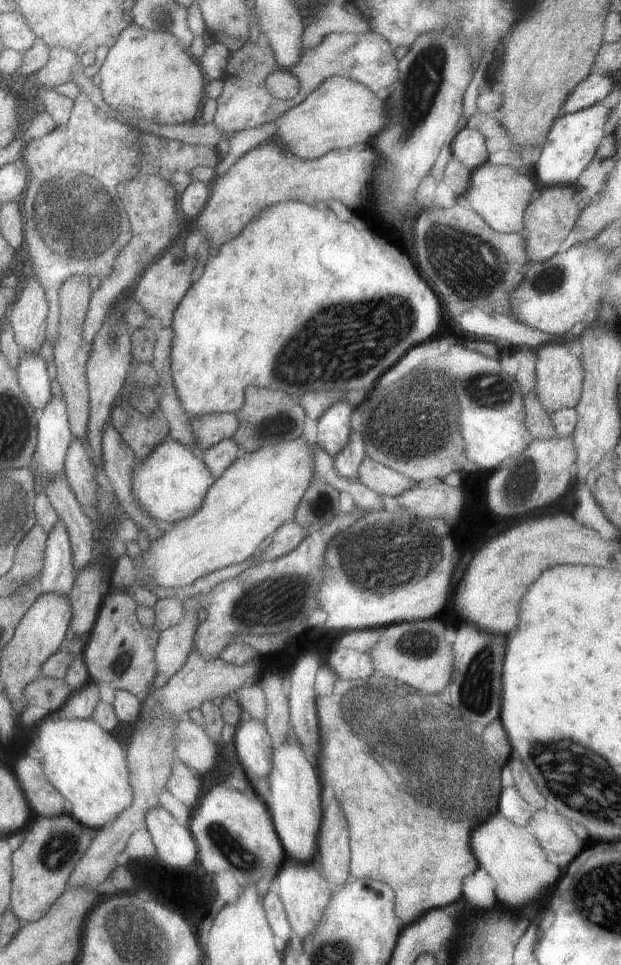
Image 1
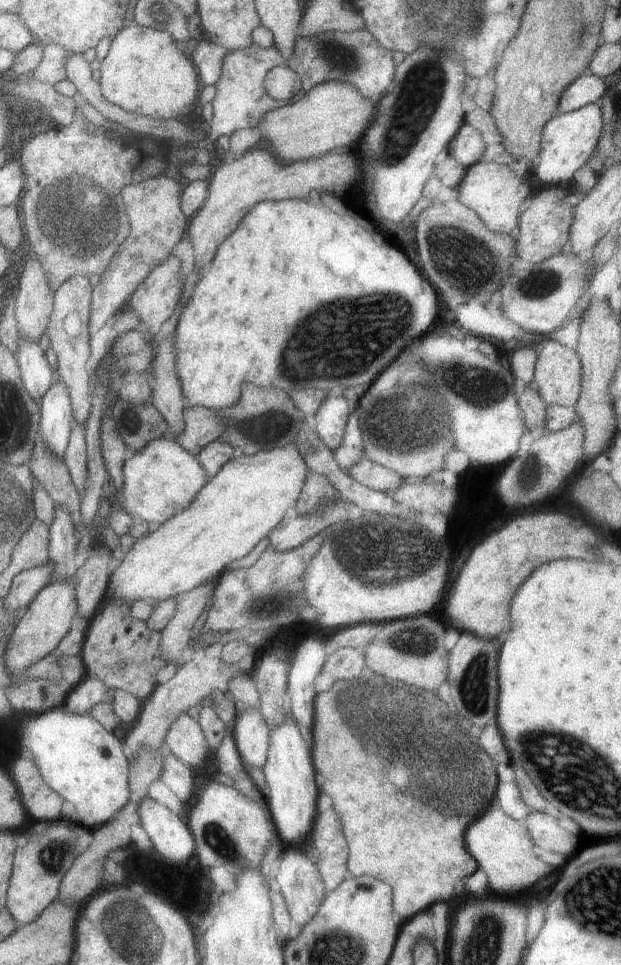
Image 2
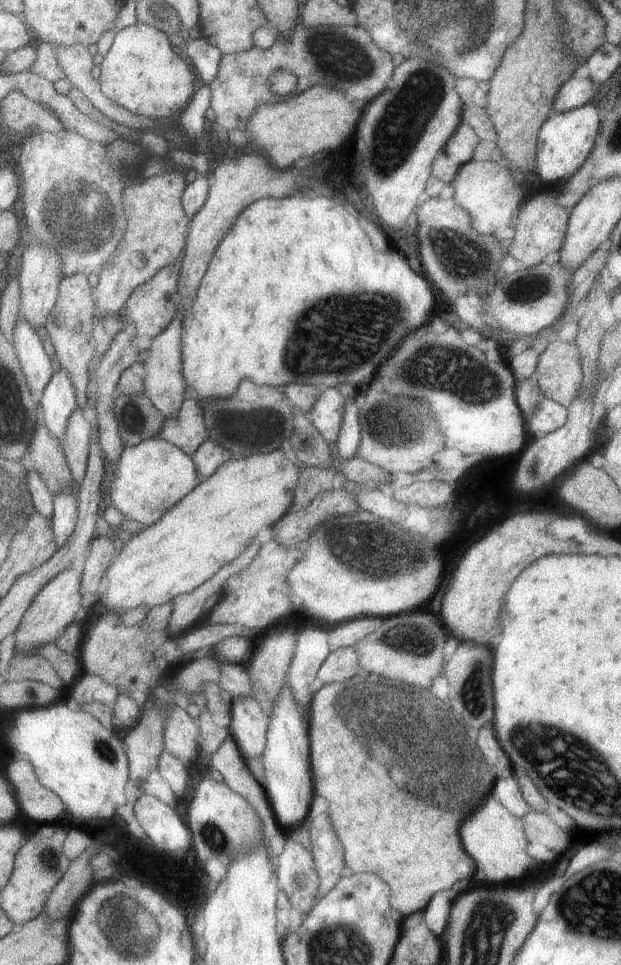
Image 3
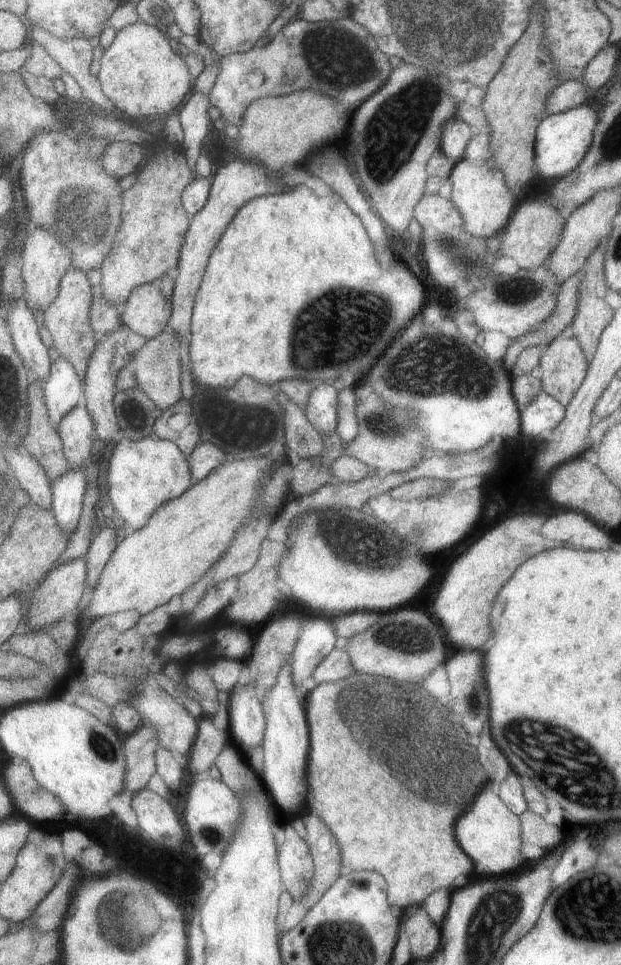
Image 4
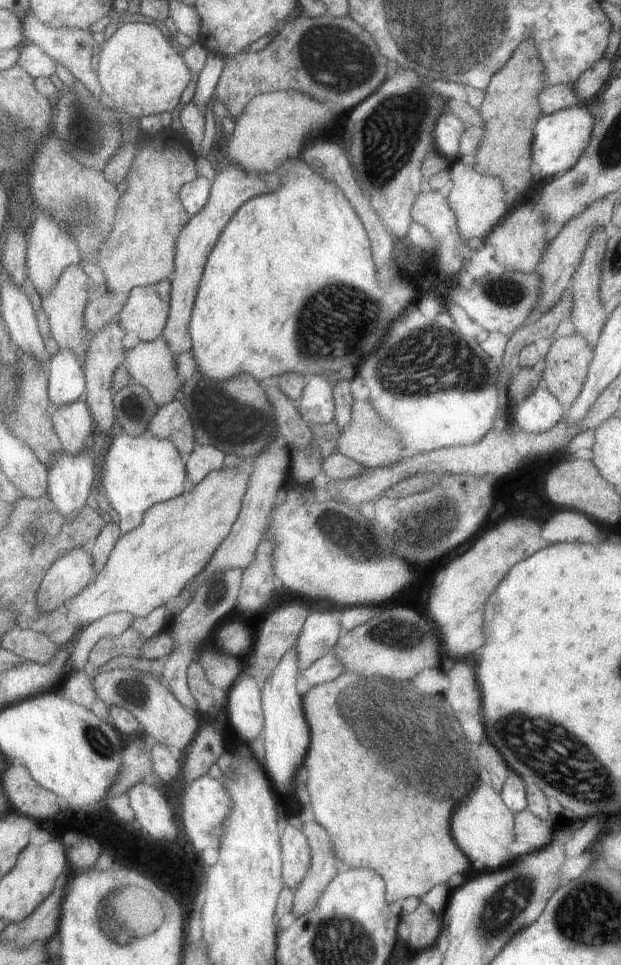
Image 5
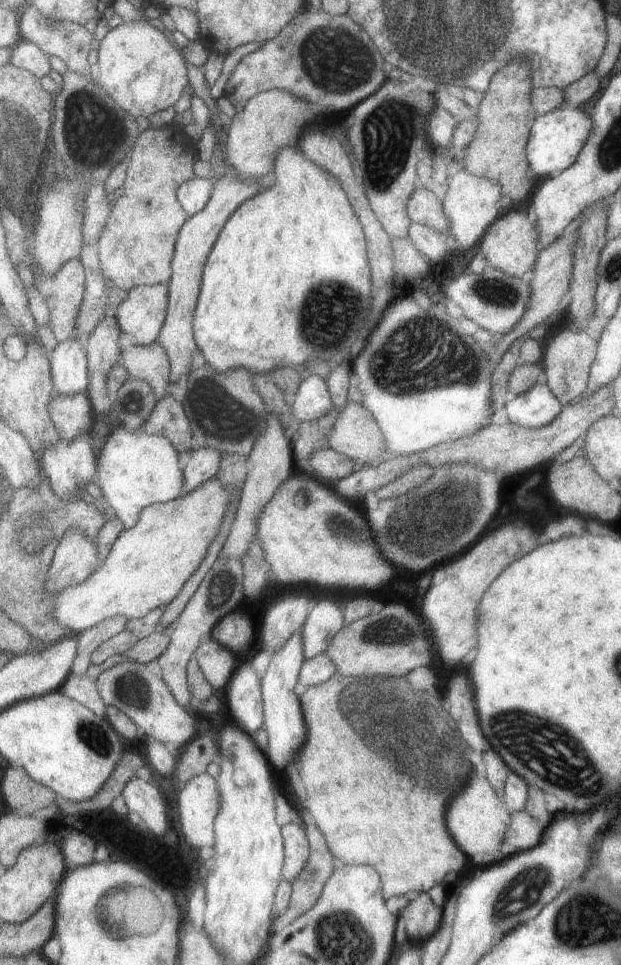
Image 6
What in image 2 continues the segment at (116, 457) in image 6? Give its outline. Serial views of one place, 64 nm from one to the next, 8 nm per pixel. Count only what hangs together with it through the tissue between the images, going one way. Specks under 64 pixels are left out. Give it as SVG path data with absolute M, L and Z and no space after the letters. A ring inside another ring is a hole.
M151 440L141 450L131 452L131 456L123 462L123 484L115 492L115 506L131 514L135 522L145 520L151 528L161 526L167 518L185 510L209 480L211 478L207 478L199 460L195 460L193 454L185 452L175 440Z

